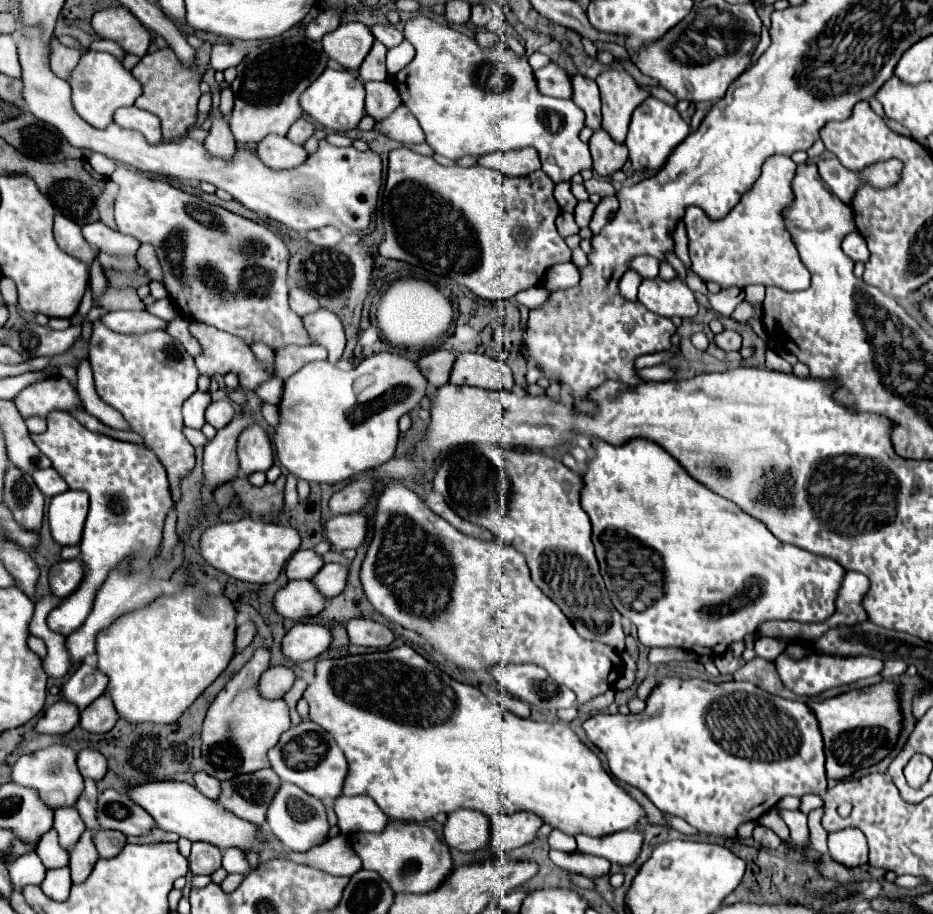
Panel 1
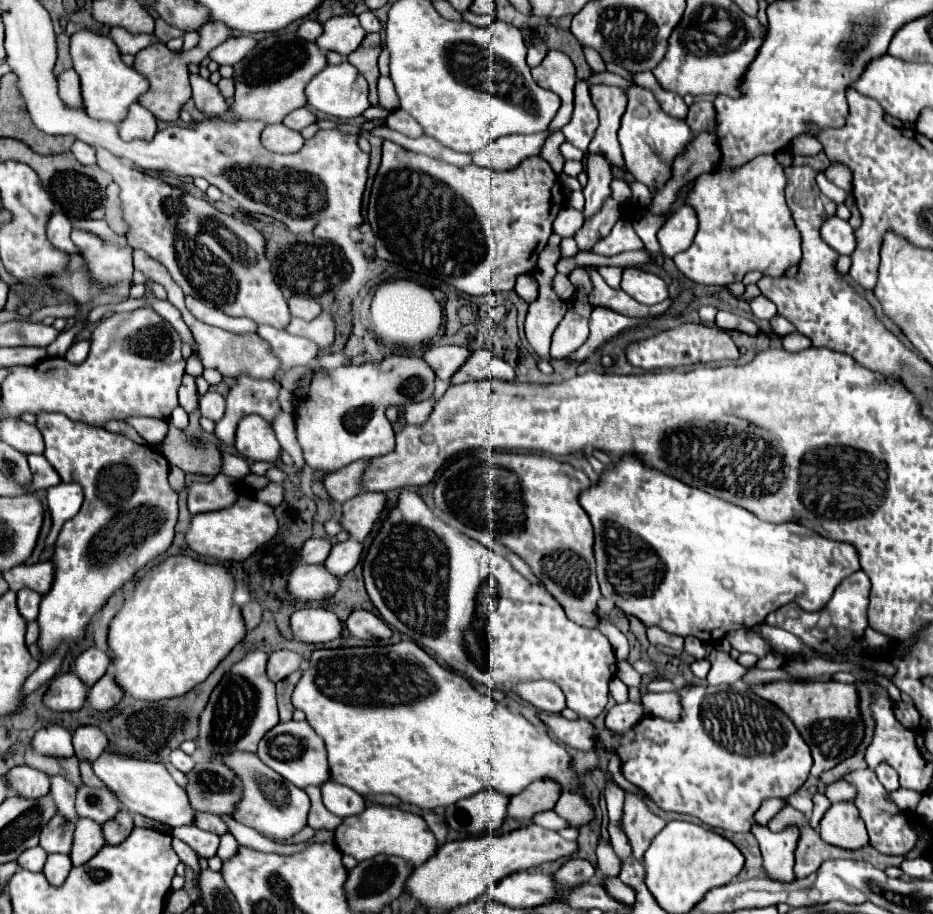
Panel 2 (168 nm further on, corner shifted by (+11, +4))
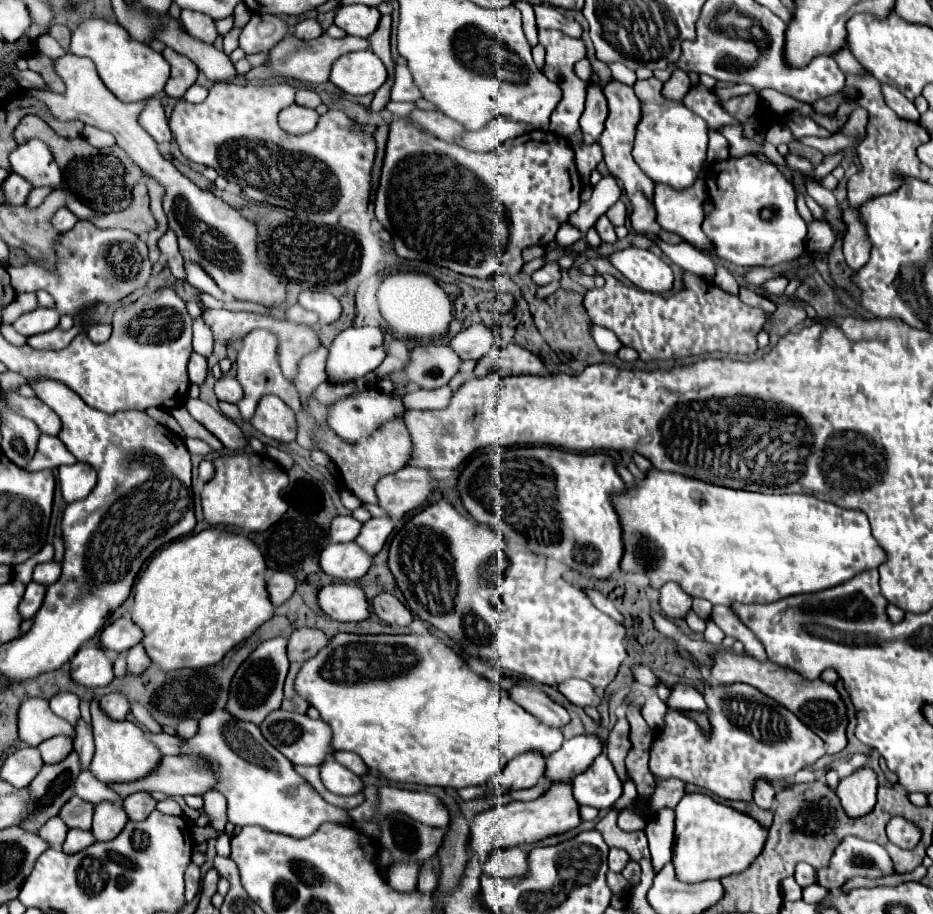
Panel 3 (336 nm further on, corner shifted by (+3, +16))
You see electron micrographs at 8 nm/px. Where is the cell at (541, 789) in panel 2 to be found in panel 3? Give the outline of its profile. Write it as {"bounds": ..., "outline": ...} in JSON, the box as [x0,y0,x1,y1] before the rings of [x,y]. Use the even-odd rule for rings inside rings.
{"bounds":[546,734,604,782],"outline":[[[580,734],[566,740],[560,750],[548,756],[546,778],[550,782],[570,782],[578,772],[584,772],[596,760],[596,756],[602,754],[602,748],[604,740],[600,740],[596,734]]]}

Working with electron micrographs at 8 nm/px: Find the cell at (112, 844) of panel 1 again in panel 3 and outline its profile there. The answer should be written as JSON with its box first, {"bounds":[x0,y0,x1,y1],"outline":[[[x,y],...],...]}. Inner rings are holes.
{"bounds":[124,792,156,820],"outline":[[[136,792],[124,800],[124,808],[128,818],[144,820],[156,808],[156,800],[150,796],[150,792]]]}

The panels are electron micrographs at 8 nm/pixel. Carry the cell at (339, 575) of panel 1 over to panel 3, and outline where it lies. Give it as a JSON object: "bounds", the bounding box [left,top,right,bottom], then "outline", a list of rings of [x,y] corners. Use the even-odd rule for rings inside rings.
{"bounds":[356,518,396,554],"outline":[[[370,518],[368,522],[364,522],[364,528],[360,532],[360,536],[356,538],[356,542],[360,546],[364,546],[364,550],[378,554],[384,544],[388,542],[388,538],[392,536],[396,524],[390,518]]]}

